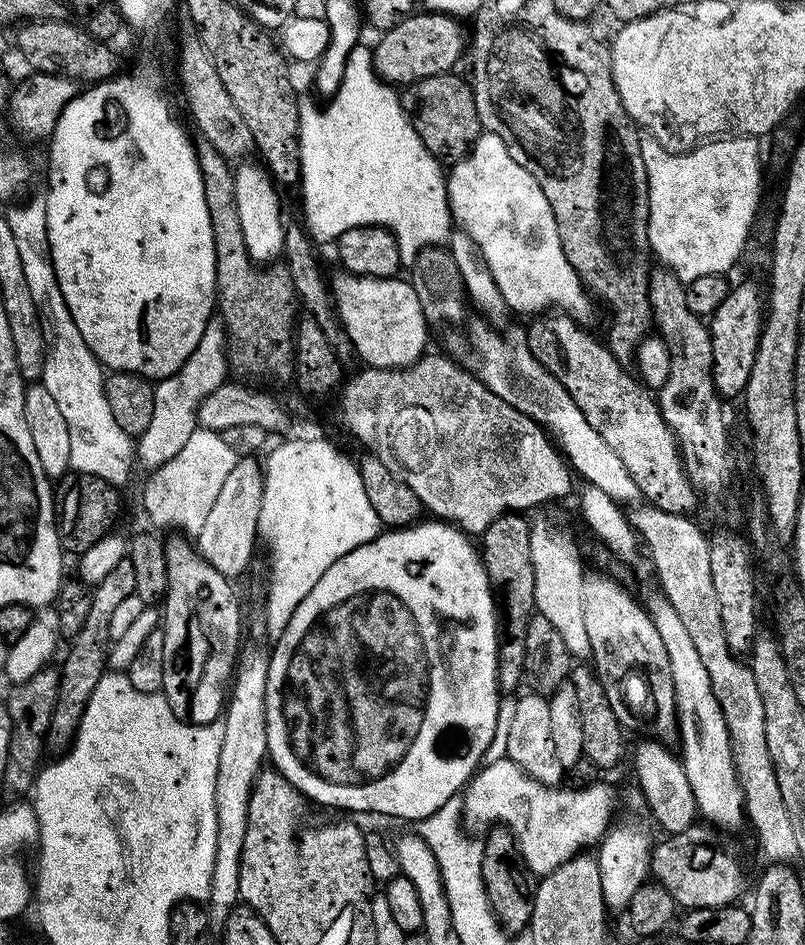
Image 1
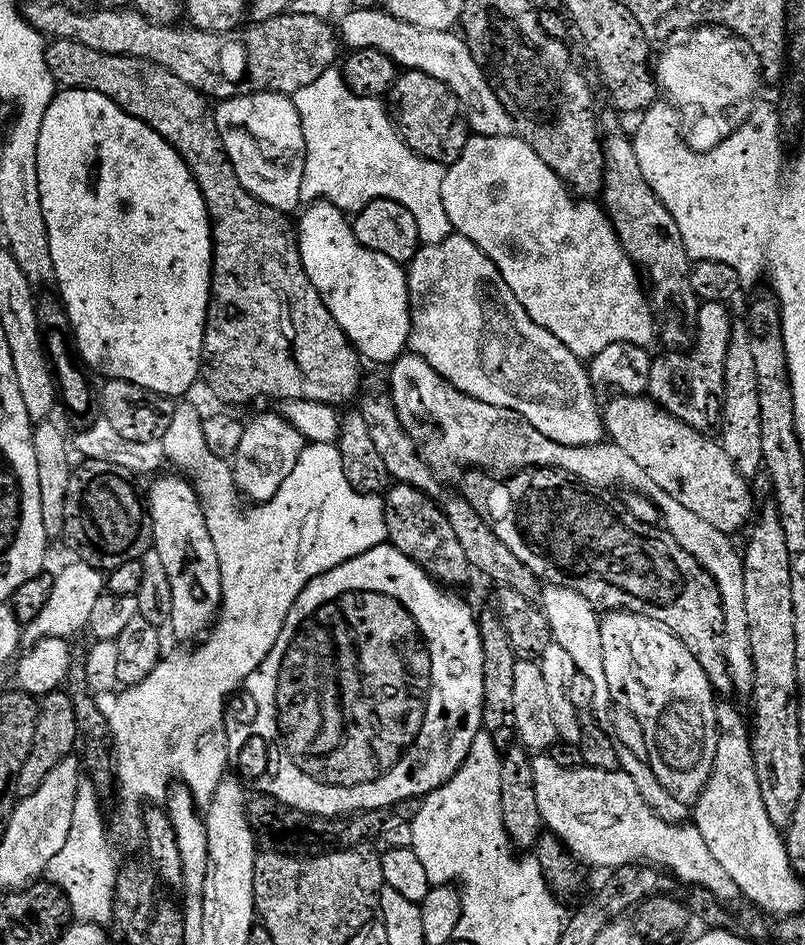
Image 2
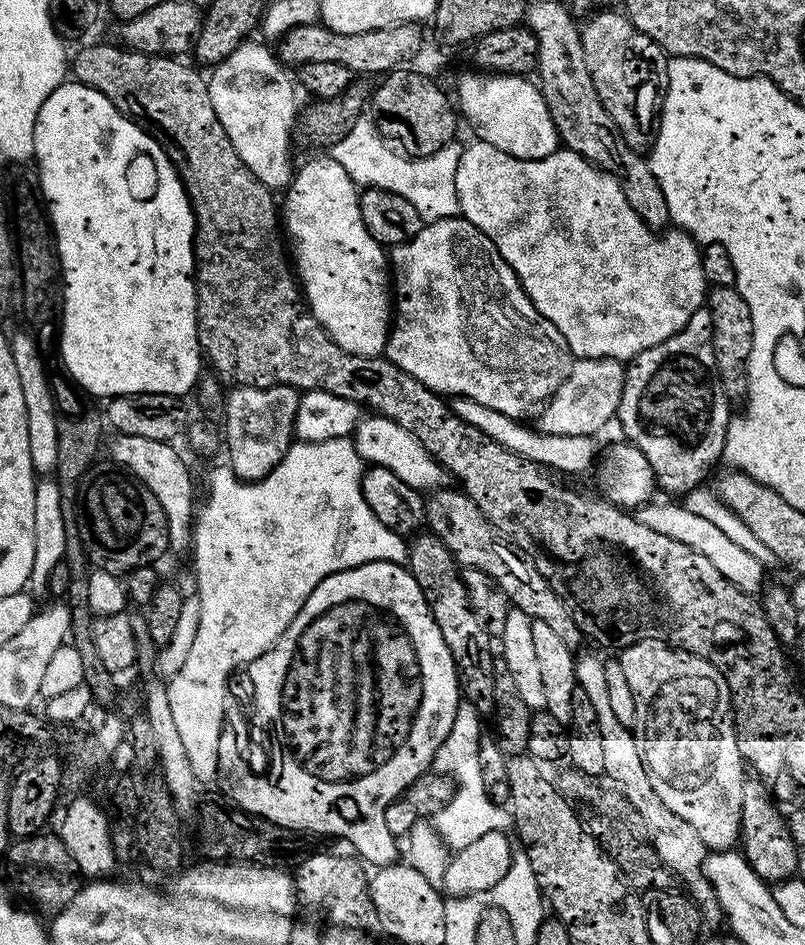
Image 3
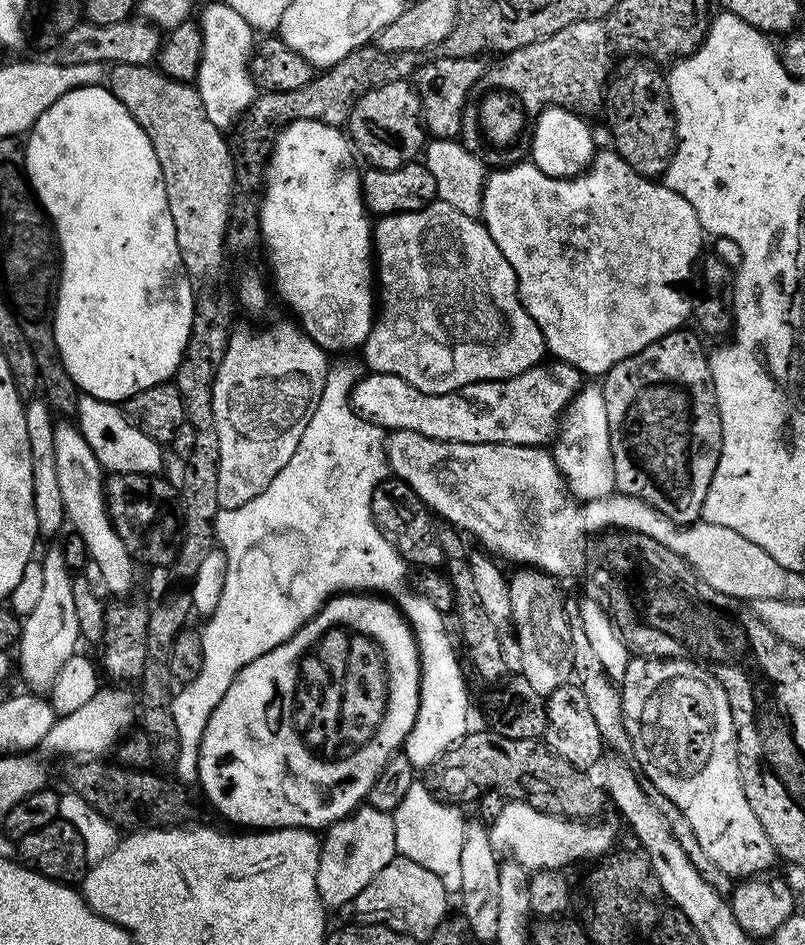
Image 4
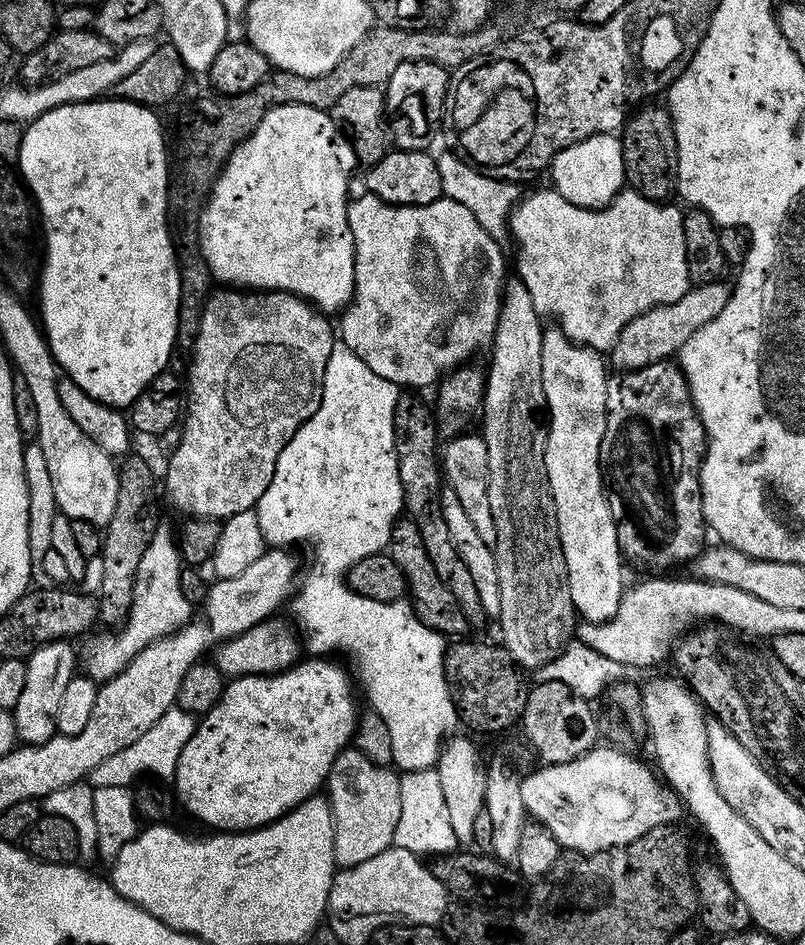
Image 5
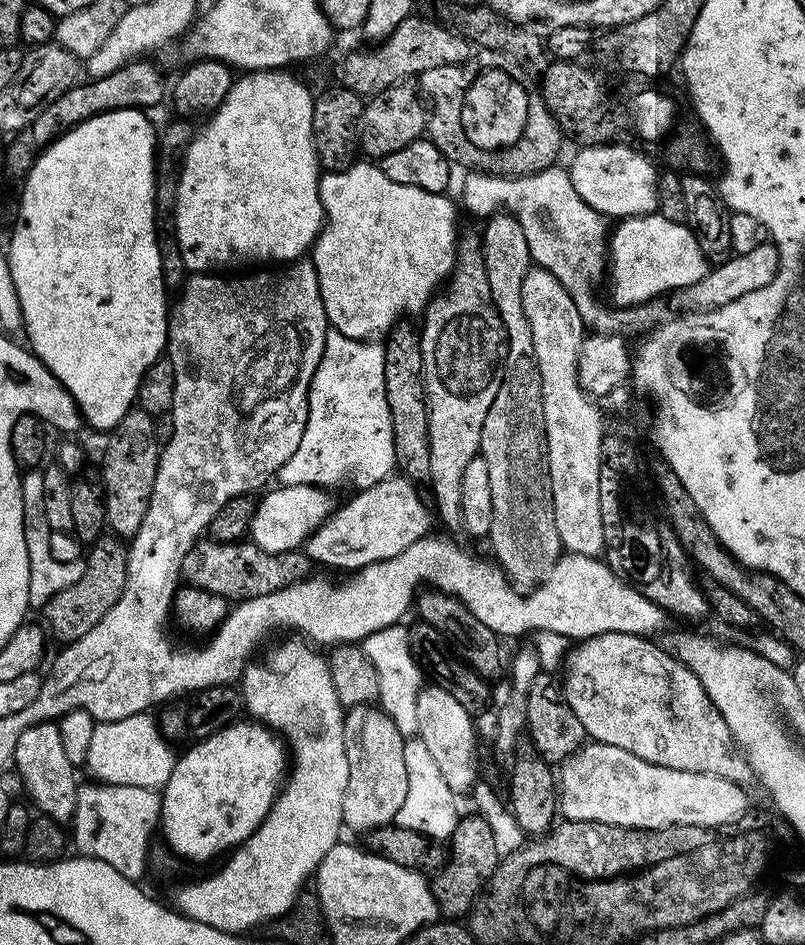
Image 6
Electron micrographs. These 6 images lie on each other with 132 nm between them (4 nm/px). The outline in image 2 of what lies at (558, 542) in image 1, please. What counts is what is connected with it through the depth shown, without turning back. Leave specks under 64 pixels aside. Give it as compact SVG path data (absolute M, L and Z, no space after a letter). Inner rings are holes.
M557 584L543 589L542 607L544 617L548 619L548 625L552 631L552 640L558 646L562 646L562 650L569 652L577 673L583 679L584 676L588 679L588 684L592 687L592 700L596 703L597 714L604 718L611 717L614 705L610 690L606 686L606 669L602 667L601 617L597 609L593 608L586 598L582 598L582 594Z

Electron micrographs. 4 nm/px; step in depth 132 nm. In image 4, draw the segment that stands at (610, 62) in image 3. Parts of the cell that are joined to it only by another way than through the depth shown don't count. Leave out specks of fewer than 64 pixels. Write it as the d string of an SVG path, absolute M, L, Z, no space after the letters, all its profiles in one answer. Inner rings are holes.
M626 58L617 63L613 76L605 89L604 111L608 114L613 149L636 173L648 179L663 177L676 153L676 115L672 112L672 99L665 73L642 58Z

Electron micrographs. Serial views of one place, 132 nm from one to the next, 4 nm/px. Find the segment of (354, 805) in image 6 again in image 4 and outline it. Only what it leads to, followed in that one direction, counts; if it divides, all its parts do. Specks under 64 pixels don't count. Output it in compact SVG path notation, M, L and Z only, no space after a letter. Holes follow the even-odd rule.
M369 804L329 827L321 837L318 862L318 892L329 909L347 907L390 862L397 857L393 815Z

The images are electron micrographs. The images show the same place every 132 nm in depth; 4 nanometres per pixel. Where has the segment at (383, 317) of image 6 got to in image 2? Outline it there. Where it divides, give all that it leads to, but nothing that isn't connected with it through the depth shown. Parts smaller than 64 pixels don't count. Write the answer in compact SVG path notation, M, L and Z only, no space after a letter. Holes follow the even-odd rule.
M453 234L437 244L417 248L407 261L406 277L410 318L407 347L434 366L442 378L482 402L514 410L530 426L556 442L578 446L599 444L605 439L602 412L598 404L596 408L594 385L588 379L588 369L581 357L575 356L550 330L538 326L526 314L522 302L514 298L514 290L506 286L498 266L470 238Z

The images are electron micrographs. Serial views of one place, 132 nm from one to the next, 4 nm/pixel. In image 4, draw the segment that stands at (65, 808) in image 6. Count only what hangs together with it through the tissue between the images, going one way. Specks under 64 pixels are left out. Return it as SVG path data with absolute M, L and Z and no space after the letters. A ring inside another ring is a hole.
M59 547L52 548L40 560L42 566L42 583L46 590L38 598L34 610L23 617L18 637L20 660L18 656L18 676L24 679L29 693L48 694L54 686L54 678L58 678L58 670L71 656L77 655L76 643L82 637L78 630L78 614L74 610L74 590L72 589L73 573L66 566L63 551Z

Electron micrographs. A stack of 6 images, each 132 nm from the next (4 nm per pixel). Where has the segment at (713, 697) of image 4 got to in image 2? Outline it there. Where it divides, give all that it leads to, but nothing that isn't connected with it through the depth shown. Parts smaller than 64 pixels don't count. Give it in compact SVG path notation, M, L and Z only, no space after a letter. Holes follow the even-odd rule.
M623 610L607 613L600 621L600 633L602 634L602 667L606 669L606 686L612 695L613 705L630 710L630 714L634 714L634 718L638 718L638 726L642 726L642 734L646 738L646 759L654 778L658 778L658 782L662 782L664 789L674 798L678 798L678 802L691 805L699 798L699 794L706 786L708 776L712 772L717 736L716 704L714 699L712 700L714 689L711 682L708 681L707 674L704 673L703 666L698 662L698 658L694 658L694 654L690 654L690 650L686 650L684 643L667 626L654 618L646 618L642 614Z

